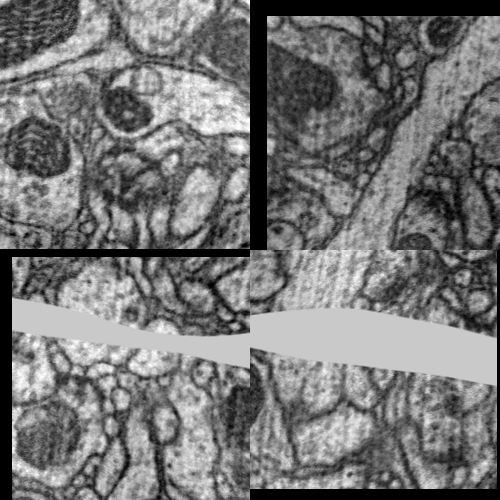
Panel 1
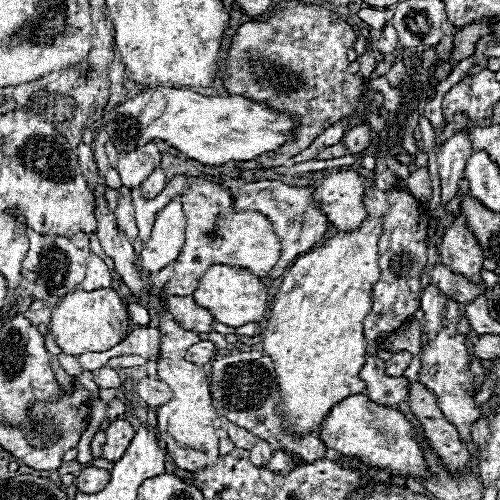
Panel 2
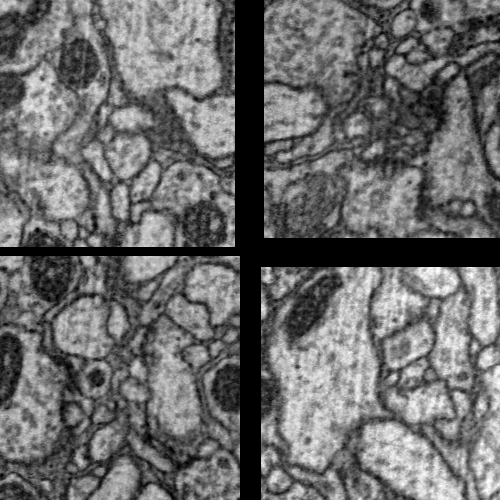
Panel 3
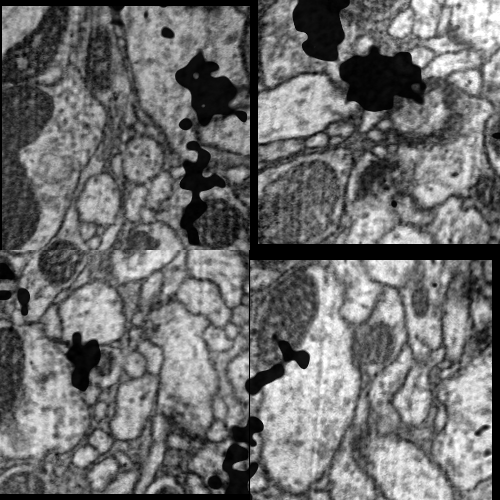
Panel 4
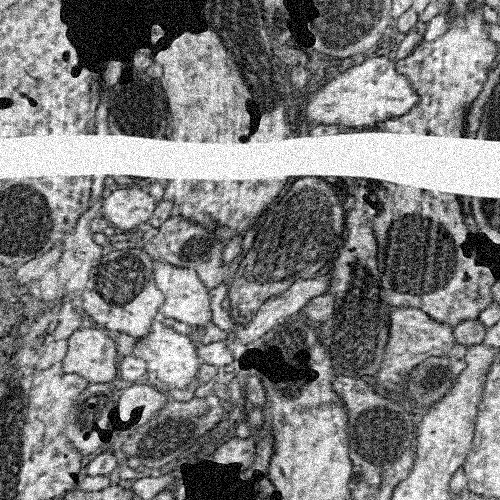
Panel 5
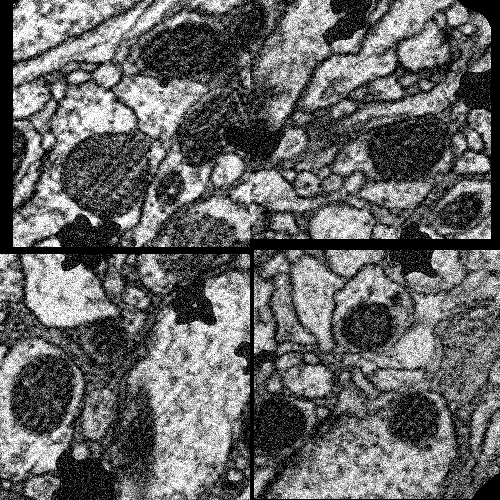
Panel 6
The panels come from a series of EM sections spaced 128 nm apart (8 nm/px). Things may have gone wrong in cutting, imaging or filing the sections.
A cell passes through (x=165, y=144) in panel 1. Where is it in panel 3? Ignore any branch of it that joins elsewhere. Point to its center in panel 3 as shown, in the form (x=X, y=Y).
(x=128, y=155)

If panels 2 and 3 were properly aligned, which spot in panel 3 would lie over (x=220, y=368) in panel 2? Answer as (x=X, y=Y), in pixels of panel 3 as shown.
(x=210, y=371)

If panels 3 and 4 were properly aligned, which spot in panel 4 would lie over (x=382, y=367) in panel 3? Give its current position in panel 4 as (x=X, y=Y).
(x=362, y=367)

